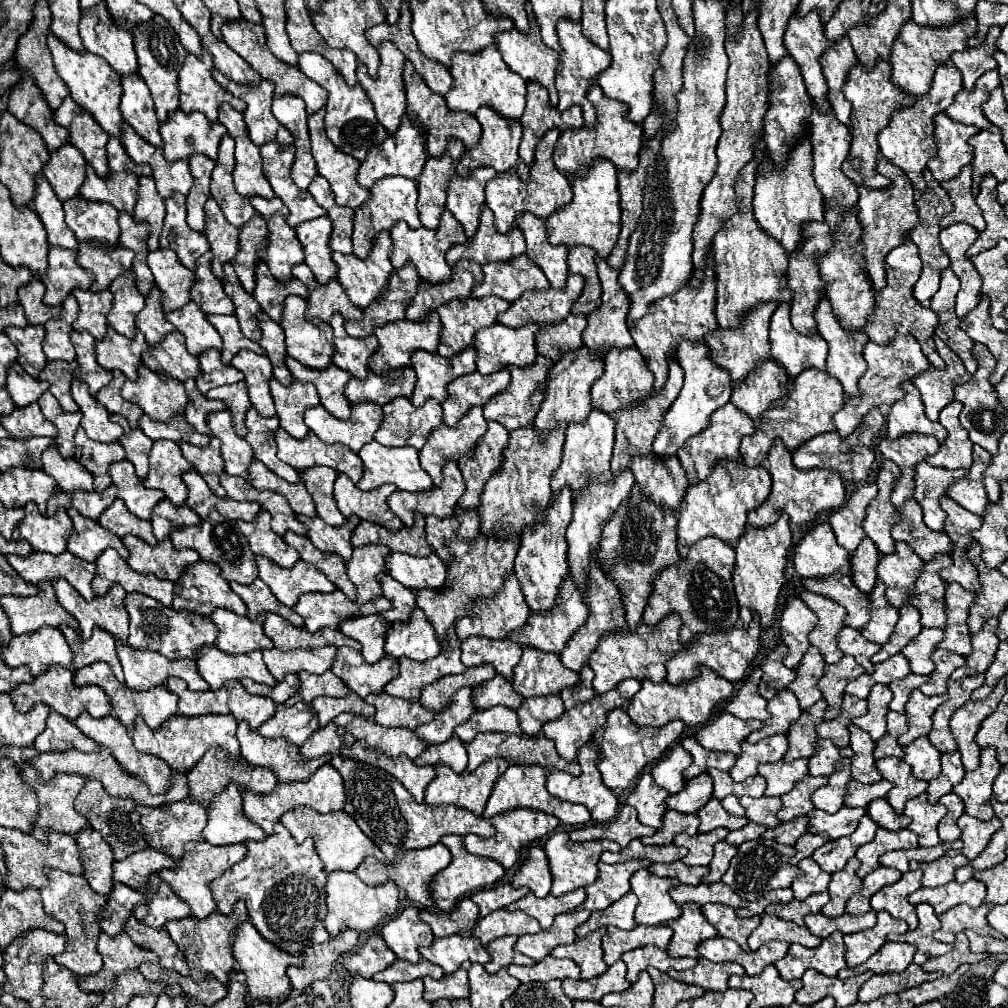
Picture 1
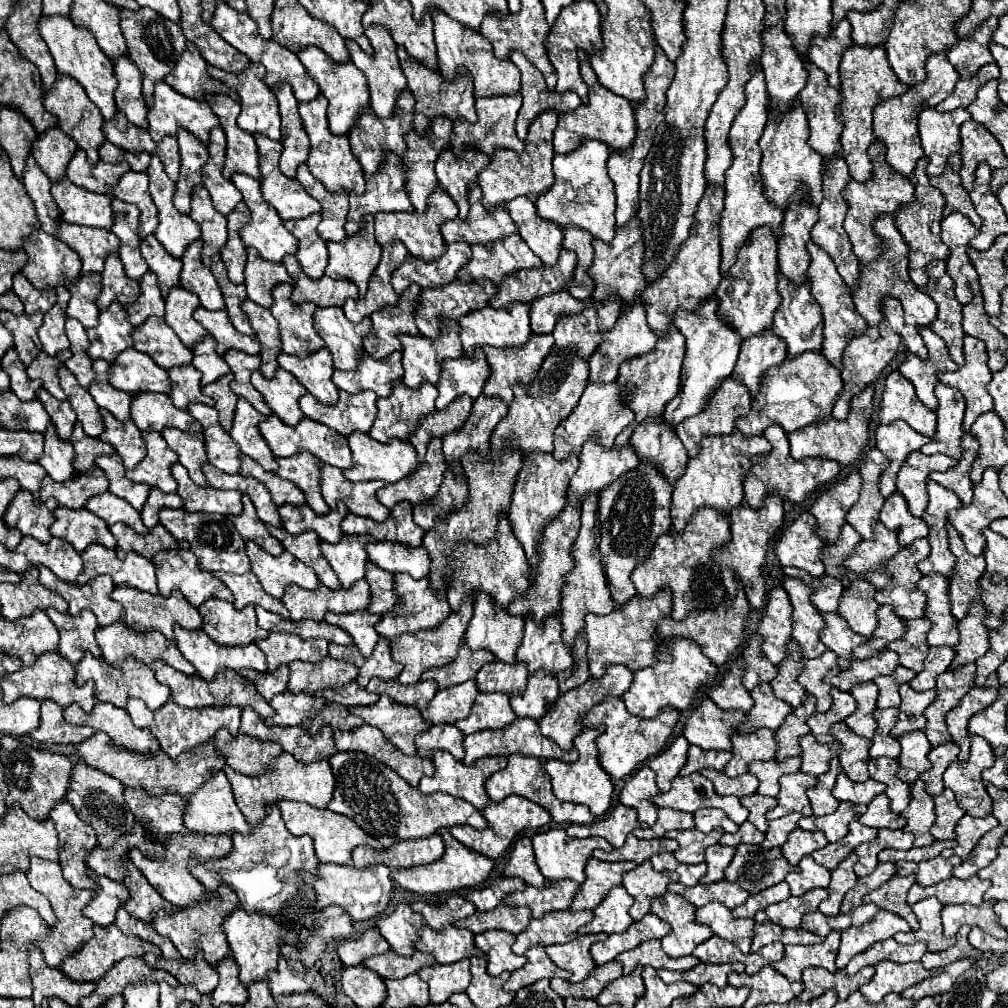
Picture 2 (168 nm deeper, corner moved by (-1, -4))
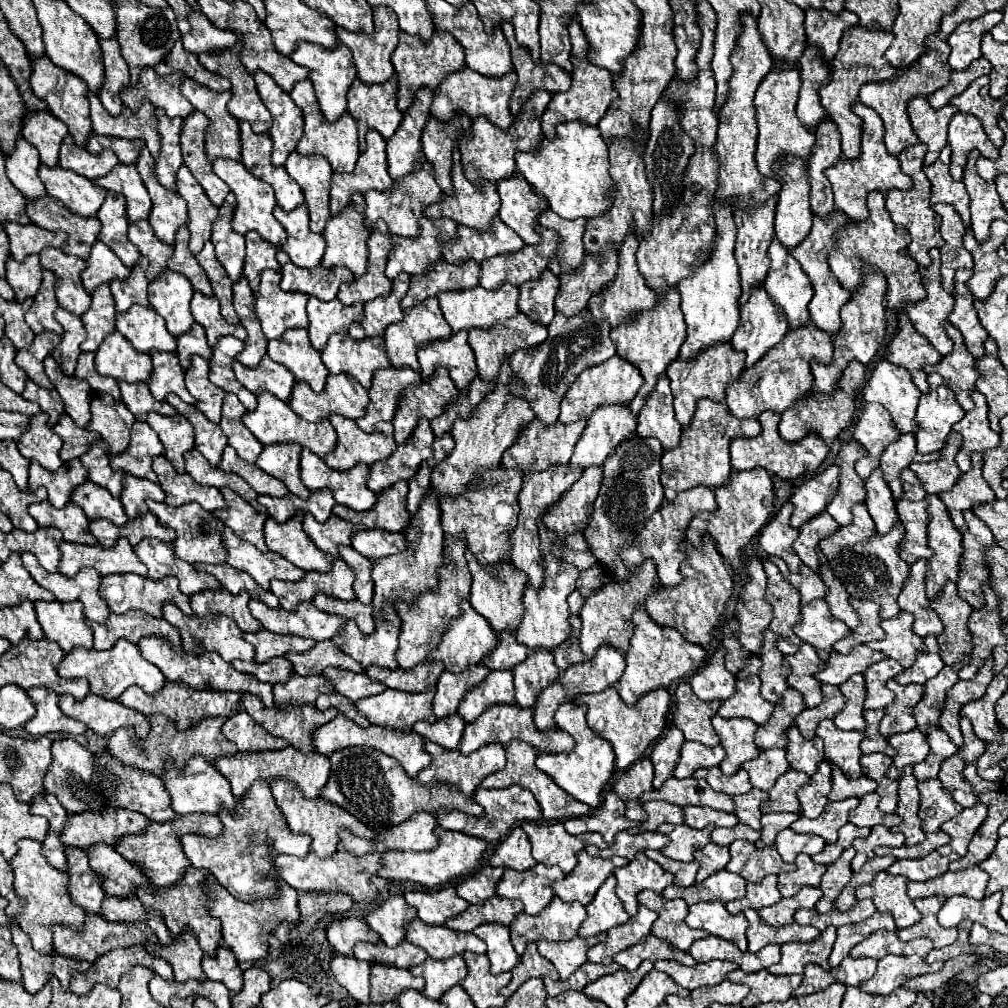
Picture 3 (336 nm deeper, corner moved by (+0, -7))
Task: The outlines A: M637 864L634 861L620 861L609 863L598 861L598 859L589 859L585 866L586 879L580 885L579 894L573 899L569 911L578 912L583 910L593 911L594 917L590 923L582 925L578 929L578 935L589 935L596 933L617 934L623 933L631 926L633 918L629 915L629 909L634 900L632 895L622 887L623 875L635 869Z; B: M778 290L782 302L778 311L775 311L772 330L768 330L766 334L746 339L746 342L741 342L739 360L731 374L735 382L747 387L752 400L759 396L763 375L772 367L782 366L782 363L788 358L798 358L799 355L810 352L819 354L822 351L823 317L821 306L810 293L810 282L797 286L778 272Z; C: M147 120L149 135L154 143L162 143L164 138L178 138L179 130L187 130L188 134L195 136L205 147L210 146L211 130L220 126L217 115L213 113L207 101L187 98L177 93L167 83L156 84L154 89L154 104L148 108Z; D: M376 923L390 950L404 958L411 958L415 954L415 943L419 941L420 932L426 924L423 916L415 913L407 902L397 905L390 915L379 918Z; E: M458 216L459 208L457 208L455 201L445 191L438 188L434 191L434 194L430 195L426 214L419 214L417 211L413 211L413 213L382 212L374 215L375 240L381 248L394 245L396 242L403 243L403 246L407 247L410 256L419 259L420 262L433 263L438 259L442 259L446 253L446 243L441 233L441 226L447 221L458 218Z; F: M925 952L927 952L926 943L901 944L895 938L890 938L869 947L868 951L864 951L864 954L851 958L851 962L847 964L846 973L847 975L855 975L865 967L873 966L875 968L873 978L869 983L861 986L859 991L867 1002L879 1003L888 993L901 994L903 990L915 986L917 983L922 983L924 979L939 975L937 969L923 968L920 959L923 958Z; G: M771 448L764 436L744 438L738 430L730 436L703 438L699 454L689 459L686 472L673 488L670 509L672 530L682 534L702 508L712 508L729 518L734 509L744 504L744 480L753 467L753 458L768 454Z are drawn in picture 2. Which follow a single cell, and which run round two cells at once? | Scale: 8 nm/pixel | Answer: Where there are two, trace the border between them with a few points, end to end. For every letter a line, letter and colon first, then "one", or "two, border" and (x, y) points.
A: two, border (621, 885), (615, 886), (593, 911)
B: two, border (771, 331), (783, 342), (788, 357)
C: one
D: one
E: one
F: two, border (919, 961), (900, 963), (882, 960), (874, 967)
G: one

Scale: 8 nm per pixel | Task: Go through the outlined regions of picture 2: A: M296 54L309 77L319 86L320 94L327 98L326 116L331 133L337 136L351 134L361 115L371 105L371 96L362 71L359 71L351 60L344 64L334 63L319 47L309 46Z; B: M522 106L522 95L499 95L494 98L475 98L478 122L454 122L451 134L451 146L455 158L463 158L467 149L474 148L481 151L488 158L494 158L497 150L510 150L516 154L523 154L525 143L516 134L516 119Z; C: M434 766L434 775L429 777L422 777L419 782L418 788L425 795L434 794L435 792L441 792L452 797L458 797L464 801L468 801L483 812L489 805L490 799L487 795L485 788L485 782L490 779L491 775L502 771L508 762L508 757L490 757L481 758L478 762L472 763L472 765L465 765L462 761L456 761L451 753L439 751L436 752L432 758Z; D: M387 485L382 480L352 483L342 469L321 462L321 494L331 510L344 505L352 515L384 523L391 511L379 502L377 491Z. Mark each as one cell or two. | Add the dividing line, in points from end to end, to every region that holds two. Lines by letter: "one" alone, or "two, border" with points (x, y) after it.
A: one
B: one
C: one
D: one

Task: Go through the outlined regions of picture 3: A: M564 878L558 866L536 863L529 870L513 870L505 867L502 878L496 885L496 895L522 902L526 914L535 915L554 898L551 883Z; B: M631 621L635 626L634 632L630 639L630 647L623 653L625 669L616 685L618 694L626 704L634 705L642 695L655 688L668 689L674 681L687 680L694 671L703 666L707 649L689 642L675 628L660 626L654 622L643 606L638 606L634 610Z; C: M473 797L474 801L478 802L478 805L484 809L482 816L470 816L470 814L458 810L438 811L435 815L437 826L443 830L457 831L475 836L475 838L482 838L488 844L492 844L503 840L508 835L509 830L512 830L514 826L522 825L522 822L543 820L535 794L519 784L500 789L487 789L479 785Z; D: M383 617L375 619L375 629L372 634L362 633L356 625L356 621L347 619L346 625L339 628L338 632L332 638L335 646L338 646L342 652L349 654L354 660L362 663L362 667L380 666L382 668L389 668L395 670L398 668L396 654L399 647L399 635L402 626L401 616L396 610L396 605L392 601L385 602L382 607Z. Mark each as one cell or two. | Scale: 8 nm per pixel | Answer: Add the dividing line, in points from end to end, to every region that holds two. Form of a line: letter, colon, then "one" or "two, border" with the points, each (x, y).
A: one
B: one
C: one
D: one

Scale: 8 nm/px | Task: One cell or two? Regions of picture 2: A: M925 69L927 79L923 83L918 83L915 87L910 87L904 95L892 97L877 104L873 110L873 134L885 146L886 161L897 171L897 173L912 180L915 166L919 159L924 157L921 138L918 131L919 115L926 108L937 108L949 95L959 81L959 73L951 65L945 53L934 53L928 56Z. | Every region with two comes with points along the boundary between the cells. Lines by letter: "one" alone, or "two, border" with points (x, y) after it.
A: one

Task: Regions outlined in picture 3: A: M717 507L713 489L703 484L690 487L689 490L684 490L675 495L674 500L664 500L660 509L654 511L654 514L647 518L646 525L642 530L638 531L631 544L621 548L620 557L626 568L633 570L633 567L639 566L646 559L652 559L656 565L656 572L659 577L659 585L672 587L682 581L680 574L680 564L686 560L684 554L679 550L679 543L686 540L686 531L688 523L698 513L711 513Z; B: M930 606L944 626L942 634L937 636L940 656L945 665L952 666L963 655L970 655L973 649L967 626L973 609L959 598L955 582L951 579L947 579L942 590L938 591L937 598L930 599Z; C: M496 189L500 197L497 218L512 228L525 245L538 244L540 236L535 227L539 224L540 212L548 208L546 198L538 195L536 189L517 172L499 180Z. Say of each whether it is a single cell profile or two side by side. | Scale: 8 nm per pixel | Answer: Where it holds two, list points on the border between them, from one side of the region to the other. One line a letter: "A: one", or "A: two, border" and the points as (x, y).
A: one
B: one
C: one

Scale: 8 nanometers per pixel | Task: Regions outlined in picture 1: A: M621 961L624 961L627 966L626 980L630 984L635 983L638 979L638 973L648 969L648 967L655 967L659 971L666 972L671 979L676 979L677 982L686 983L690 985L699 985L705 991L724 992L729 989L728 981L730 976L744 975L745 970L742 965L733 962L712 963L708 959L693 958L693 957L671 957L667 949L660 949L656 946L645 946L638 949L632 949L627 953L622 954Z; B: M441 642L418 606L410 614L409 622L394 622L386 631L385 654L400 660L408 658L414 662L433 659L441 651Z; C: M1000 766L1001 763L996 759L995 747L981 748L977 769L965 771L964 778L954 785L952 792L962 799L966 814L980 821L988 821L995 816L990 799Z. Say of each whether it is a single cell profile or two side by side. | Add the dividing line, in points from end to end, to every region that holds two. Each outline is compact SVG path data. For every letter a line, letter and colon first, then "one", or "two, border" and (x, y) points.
A: two, border (698, 958), (690, 968), (664, 971)
B: one
C: one

